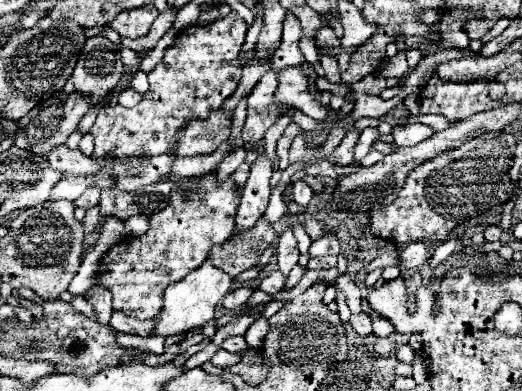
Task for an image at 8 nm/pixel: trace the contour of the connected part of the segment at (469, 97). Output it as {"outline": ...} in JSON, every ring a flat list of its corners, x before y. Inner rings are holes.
{"outline":[[432,74,426,86,420,88,420,112,442,114,448,120,464,120,472,114,496,108,500,102,488,98,488,80,448,82]]}

